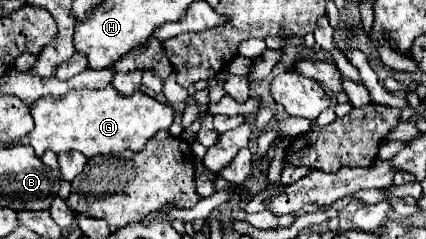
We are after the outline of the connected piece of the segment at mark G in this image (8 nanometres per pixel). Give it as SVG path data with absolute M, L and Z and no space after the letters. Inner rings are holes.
M114 87L104 89L70 89L62 97L44 97L38 99L30 113L34 117L34 129L20 143L32 145L40 157L46 149L54 153L62 151L80 151L86 157L118 151L140 151L160 129L168 129L174 121L174 109L168 103L156 101L146 95L142 89L136 89L132 95L120 95Z

